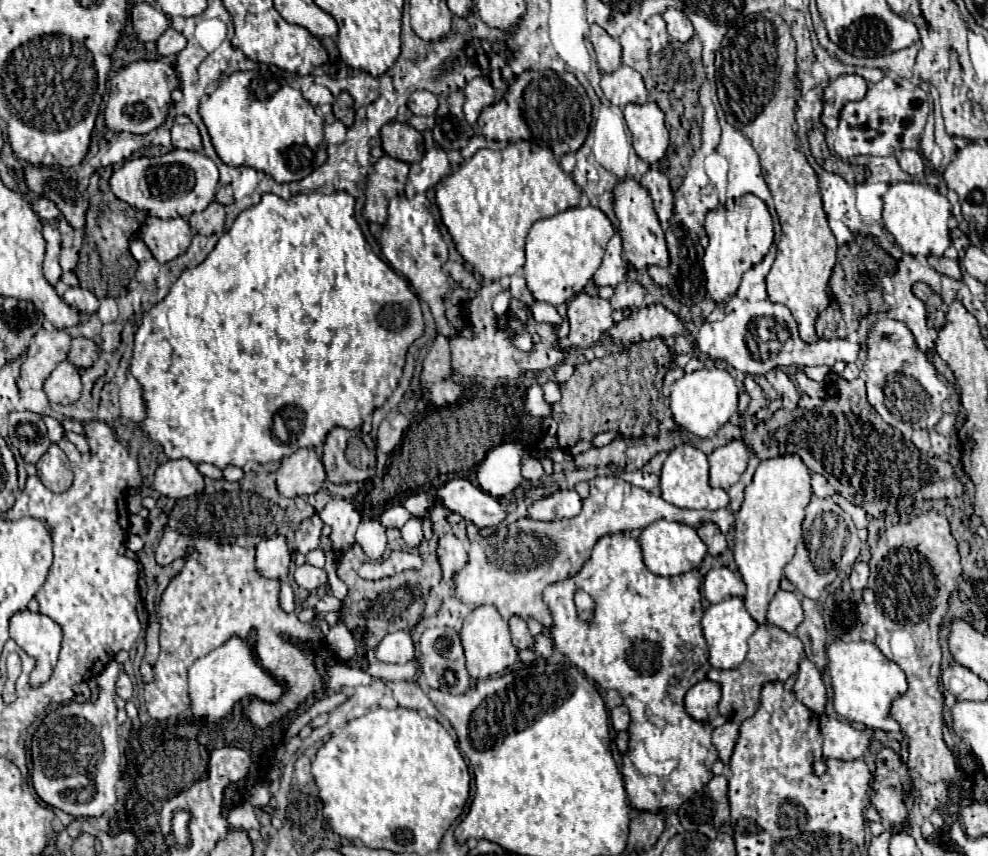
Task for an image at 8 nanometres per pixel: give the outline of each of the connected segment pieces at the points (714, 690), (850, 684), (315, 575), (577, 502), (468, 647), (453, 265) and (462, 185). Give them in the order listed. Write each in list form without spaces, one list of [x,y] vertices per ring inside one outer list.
[[[711,680],[697,682],[687,694],[685,694],[685,710],[693,720],[707,722],[715,720],[719,716],[717,712],[719,704],[719,684]]]
[[[833,642],[827,648],[827,656],[831,660],[829,674],[833,682],[833,704],[837,714],[847,718],[849,722],[863,724],[873,730],[899,732],[899,724],[891,718],[889,710],[893,700],[907,692],[907,676],[905,672],[891,660],[887,660],[881,650],[871,642]]]
[[[311,564],[299,566],[299,568],[295,570],[293,578],[295,578],[295,582],[297,582],[301,588],[307,588],[307,590],[315,590],[315,588],[327,584],[327,574],[325,574],[325,570],[315,568],[315,566],[311,566]]]
[[[559,490],[539,502],[533,502],[529,508],[529,516],[533,520],[563,520],[573,518],[581,512],[581,498],[575,490]]]
[[[479,606],[475,608],[463,622],[463,630],[459,632],[465,658],[467,658],[467,670],[471,678],[489,678],[493,674],[503,672],[507,666],[515,664],[517,660],[517,648],[511,642],[511,634],[507,628],[507,622],[499,616],[499,612],[491,606]]]
[[[447,262],[445,264],[445,272],[463,288],[463,290],[477,290],[479,282],[475,280],[475,276],[471,274],[471,270],[465,268],[465,264],[461,262]]]
[[[527,140],[509,144],[503,150],[477,150],[467,162],[459,166],[457,172],[445,176],[437,184],[437,206],[441,220],[447,226],[459,254],[469,262],[485,280],[499,280],[503,276],[513,276],[525,264],[525,238],[529,228],[541,220],[555,216],[567,208],[579,206],[579,188],[575,180],[563,172],[559,158],[551,148],[541,148]]]

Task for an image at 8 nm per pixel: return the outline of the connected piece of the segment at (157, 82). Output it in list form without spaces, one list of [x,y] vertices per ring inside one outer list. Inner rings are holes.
[[[139,60],[125,68],[121,68],[109,92],[109,102],[105,108],[105,122],[113,132],[131,132],[131,134],[147,134],[159,128],[171,106],[171,92],[179,86],[179,76],[171,64],[161,60]]]

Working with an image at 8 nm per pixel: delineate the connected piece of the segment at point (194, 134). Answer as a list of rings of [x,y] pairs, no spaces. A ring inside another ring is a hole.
[[[187,116],[175,118],[173,128],[171,128],[171,138],[173,138],[175,148],[185,148],[185,150],[193,150],[193,152],[203,150],[201,134],[199,134],[197,126]]]

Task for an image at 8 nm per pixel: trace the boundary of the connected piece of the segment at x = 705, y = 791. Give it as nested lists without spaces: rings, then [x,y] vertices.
[[[713,776],[699,792],[695,792],[677,810],[677,818],[685,830],[697,830],[707,838],[717,838],[725,820],[729,820],[727,778]]]

